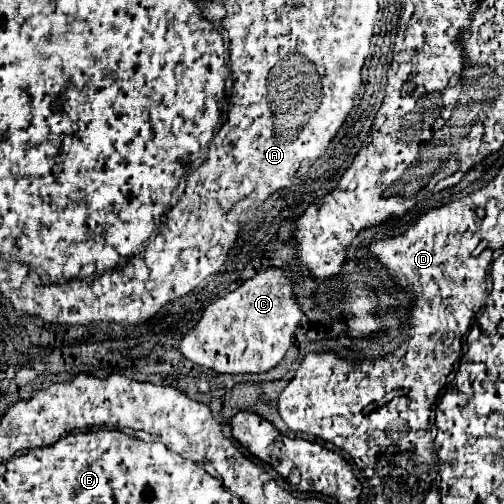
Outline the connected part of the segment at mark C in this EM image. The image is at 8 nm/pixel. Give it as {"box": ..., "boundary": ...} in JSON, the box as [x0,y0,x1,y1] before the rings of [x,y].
{"box":[180,255,304,373],"boundary":[[[296,255],[284,267],[268,267],[256,273],[252,279],[244,281],[236,291],[216,299],[206,307],[198,325],[180,343],[182,355],[194,361],[196,365],[212,369],[216,373],[264,373],[272,369],[274,365],[280,363],[280,359],[288,351],[292,343],[292,333],[296,331],[302,319],[300,301],[298,295],[294,293],[294,287],[302,287],[302,285],[304,281],[302,281],[302,271]]]}

